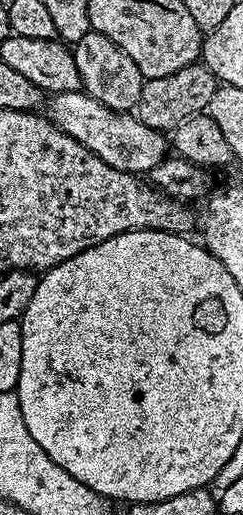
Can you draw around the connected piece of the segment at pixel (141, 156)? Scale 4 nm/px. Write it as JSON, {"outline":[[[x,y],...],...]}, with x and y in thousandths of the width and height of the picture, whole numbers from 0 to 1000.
{"outline":[[[337,177],[226,181],[202,190],[198,212],[202,204],[198,225],[214,241],[296,262],[313,278],[362,285],[379,301],[428,309],[444,324],[477,324],[477,332],[601,340],[626,324],[642,324],[642,317],[691,303],[687,260],[609,247],[547,217],[486,219],[473,212],[428,208],[428,200],[358,188]]]}

